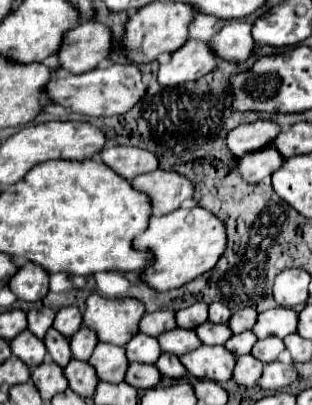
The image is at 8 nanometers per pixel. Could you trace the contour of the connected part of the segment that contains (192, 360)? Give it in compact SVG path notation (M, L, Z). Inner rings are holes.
M201 345L181 357L181 363L187 367L189 375L215 383L225 383L233 377L235 361L235 355L223 345Z

